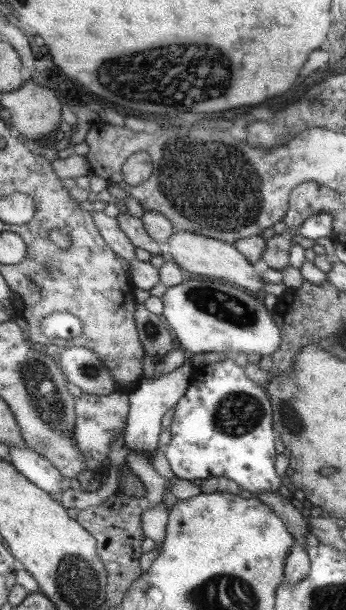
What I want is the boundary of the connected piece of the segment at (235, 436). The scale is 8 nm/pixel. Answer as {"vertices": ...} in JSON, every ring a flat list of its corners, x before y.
{"vertices":[[236,358,202,365,195,369,190,387,186,395,178,402,169,426,171,442,165,449,172,472,179,479,193,481,196,478,205,481,210,477,224,477,236,482,241,489,252,492,255,496,261,492,278,492,280,476,276,476,274,460,275,426,272,426,272,406,266,390,256,386,254,381,246,377,244,370,236,363]]}

